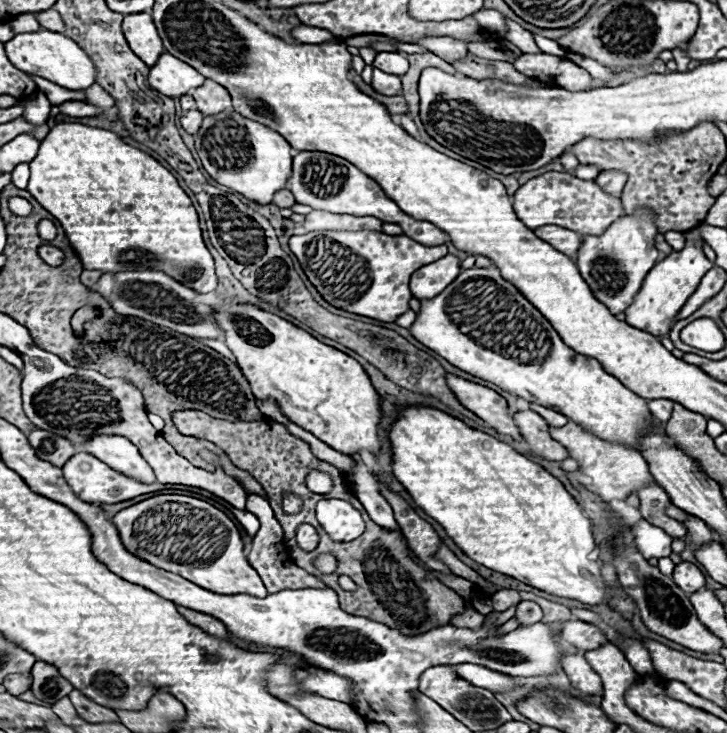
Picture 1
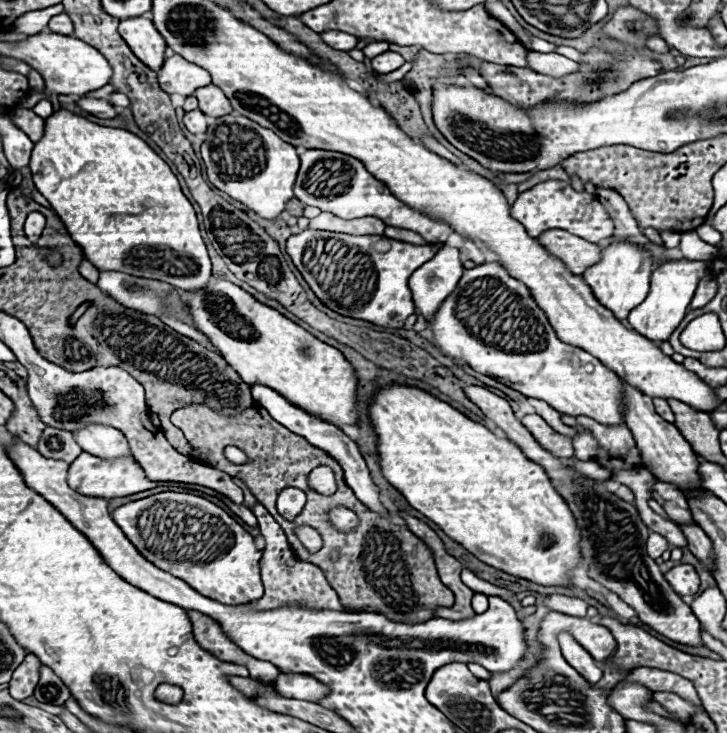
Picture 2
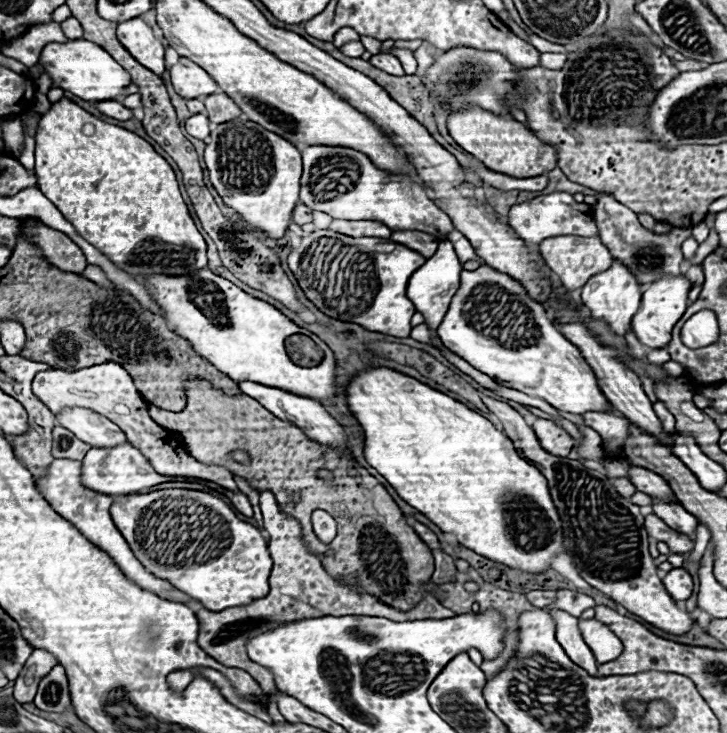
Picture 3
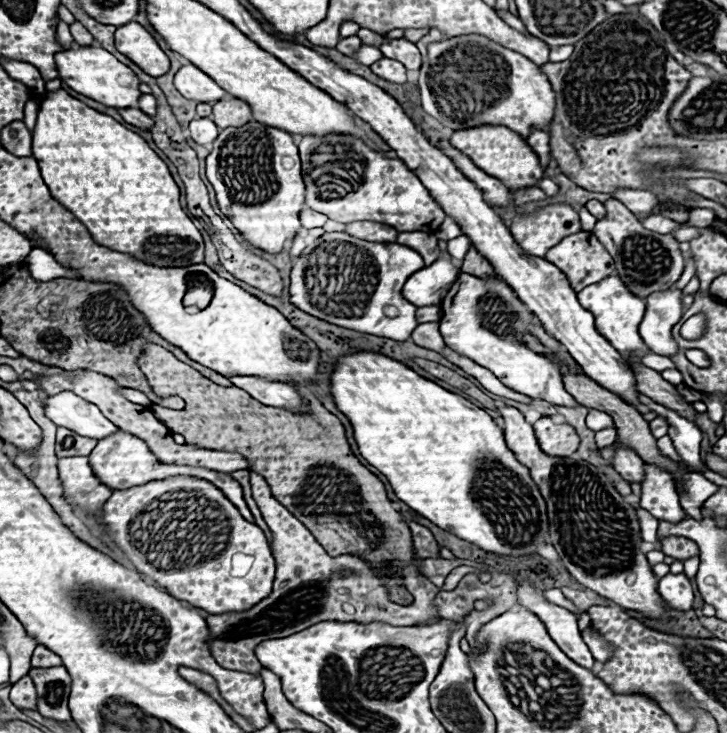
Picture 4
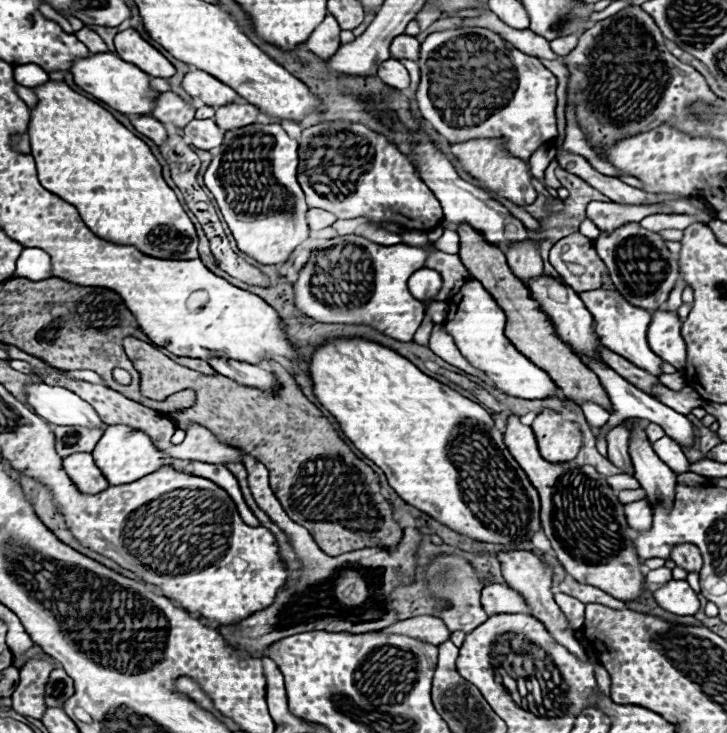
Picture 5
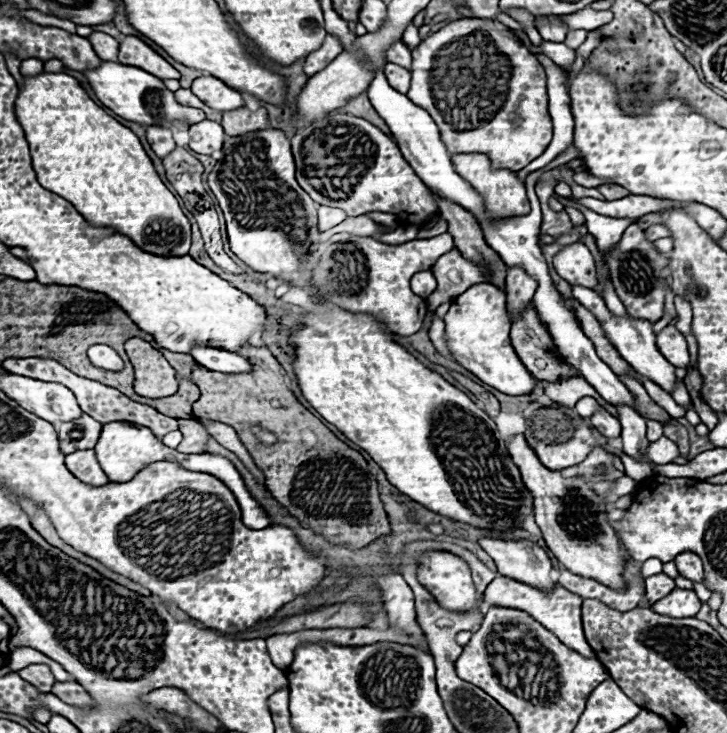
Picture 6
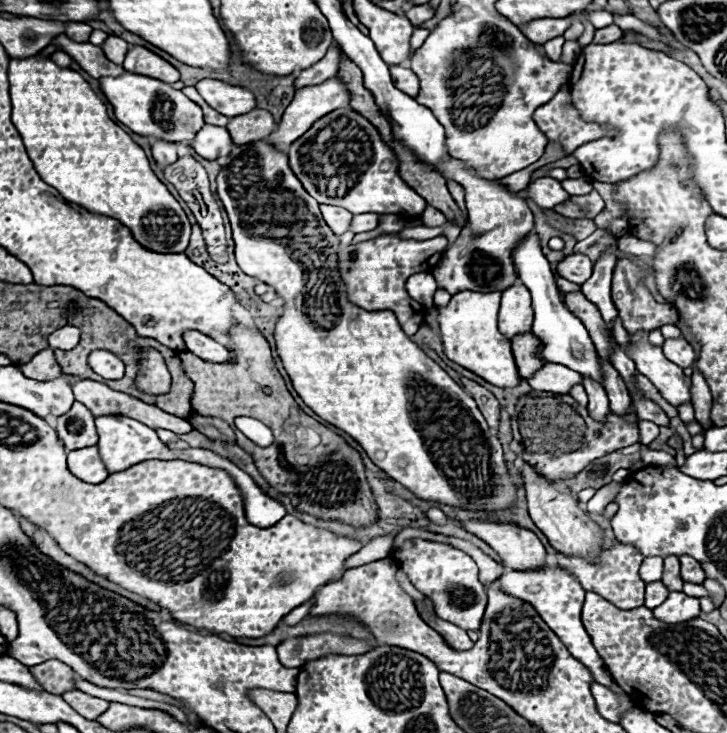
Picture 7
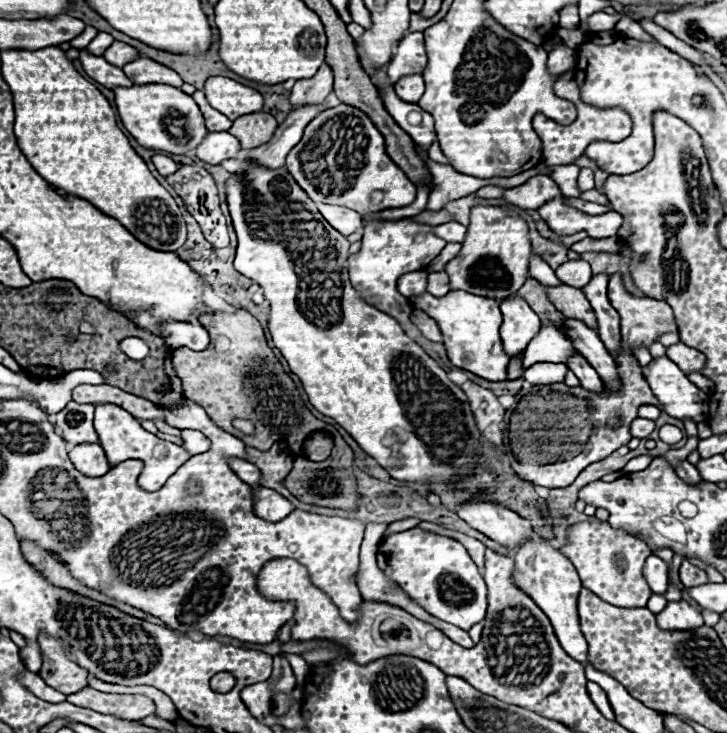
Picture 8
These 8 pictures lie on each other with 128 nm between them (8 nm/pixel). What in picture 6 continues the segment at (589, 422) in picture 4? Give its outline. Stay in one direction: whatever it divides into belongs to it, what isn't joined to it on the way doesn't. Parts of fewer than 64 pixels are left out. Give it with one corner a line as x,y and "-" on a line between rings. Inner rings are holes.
584,396
584,398
580,398
578,402
576,402
576,412
582,416
582,418
590,418
594,412
598,412
598,408
602,408
594,398
590,398
590,396

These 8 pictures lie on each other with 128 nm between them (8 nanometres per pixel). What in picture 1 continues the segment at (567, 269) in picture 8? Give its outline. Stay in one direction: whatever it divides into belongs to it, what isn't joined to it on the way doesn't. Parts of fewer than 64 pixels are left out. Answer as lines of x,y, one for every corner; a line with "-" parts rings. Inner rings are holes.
552,224
536,228
534,232
536,232
538,238
546,240
548,244
552,244
554,248
558,248
566,256
576,258
576,252
578,252
580,242
582,242
582,236
578,232
572,232
572,230
562,228
562,226
552,226

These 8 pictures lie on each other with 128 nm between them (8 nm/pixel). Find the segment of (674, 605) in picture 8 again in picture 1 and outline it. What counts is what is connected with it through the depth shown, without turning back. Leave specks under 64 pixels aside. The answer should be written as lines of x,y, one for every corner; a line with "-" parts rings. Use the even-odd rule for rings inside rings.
680,562
674,568
674,582
686,594
692,594
692,592
702,590
706,586
706,576
704,576
704,572
696,564
692,564
692,562

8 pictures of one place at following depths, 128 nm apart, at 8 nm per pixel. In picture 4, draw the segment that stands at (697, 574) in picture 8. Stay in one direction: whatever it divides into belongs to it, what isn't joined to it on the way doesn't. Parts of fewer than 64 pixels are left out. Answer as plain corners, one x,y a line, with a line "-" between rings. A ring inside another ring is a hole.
666,536
662,540
662,552
676,560
686,560
698,554
698,546
684,536

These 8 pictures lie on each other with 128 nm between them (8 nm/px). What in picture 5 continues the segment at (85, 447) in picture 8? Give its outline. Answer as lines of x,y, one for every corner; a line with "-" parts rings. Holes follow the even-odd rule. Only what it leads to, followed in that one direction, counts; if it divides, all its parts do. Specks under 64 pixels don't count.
88,452
66,456
62,462
62,468
70,476
74,486
84,494
98,494
110,486
108,480
98,470
98,466
94,464
92,454

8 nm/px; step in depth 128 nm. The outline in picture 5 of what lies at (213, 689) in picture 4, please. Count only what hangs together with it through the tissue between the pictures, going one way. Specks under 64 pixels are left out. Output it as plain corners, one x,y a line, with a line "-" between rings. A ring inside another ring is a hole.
182,676
182,678
178,678
176,684
178,684
176,688
178,688
180,694
192,698
192,700
198,702
204,710
208,710
208,712
212,712
212,714
216,716
216,708
214,708
214,704
212,704
212,700
202,692
202,688
200,688
198,682
194,682
190,676

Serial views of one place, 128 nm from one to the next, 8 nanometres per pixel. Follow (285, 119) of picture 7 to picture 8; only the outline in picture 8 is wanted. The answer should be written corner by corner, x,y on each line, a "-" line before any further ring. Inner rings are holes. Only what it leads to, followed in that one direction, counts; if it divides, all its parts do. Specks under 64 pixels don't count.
331,92
320,104
306,104
306,106
298,106
296,110
292,110
286,120
276,128
274,136
258,146
252,148
248,152
248,158
266,166
266,168
280,168
284,166
286,154
298,144
298,140
302,138
302,132
306,128
306,124
310,120
314,120
314,116
318,116
318,112
324,112
328,108
339,105
341,101

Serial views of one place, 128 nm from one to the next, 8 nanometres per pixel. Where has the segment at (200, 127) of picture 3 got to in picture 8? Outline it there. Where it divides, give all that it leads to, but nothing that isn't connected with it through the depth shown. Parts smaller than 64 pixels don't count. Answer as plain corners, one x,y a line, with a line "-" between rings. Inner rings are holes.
208,132
202,144
196,148
196,156
208,164
220,164
222,160
234,158
240,150
238,140
228,132

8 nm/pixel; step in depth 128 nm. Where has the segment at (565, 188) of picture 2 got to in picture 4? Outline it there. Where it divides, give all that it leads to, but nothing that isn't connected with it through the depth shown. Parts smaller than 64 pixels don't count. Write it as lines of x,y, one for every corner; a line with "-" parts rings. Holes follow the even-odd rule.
560,202
548,204
532,214
516,216
510,232
524,252
544,258
546,250
558,244
558,240
582,232
582,224
578,212
570,204

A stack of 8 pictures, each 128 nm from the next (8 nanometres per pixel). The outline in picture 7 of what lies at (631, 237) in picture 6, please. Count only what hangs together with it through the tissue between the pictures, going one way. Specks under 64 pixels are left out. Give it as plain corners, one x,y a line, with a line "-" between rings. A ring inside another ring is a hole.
620,258
616,268
614,268
614,278
612,278
612,300
620,312
622,324
624,328
634,334
638,330
646,330
652,332
664,324
676,324
678,320
678,312
674,312
672,306
664,306
658,304
652,296
652,292
648,290
648,286
642,282
648,276
648,268
642,268
640,264
632,262
630,258

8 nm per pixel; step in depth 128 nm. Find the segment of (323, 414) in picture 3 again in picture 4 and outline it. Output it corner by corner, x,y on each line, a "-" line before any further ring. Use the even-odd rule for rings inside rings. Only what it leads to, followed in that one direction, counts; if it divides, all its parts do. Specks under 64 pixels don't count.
232,376
230,378
234,386
246,390
254,400
260,404
272,406
272,408
286,408
292,412
302,412
306,408
306,402
298,396
294,386
284,382
270,382
256,376

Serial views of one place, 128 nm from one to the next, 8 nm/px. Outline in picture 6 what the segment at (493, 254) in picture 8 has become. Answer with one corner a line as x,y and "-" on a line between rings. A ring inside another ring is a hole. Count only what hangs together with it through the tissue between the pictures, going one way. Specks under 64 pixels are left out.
452,154
452,164
456,172
470,182
476,192
484,196
486,202
486,212
490,218
506,218
506,216
516,216
516,214
528,214
530,212
530,202
526,196
524,182
516,176
516,172
508,168
492,168
490,158
486,154
-
456,248
442,254
432,266
432,272
438,280
438,288
426,300
430,312
434,312
442,302
448,302
450,298
462,294
468,286
486,282
486,276
482,274
482,270
474,262
458,256

